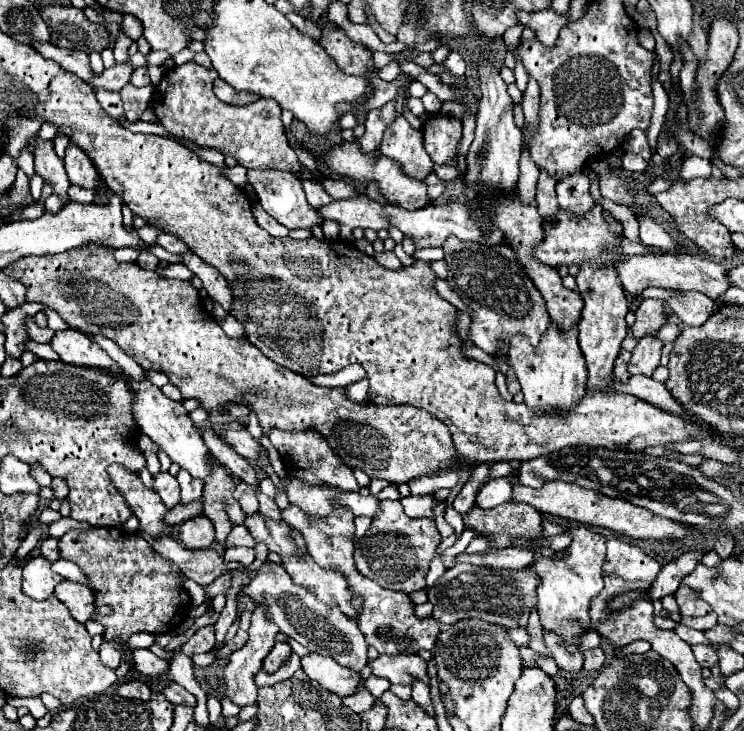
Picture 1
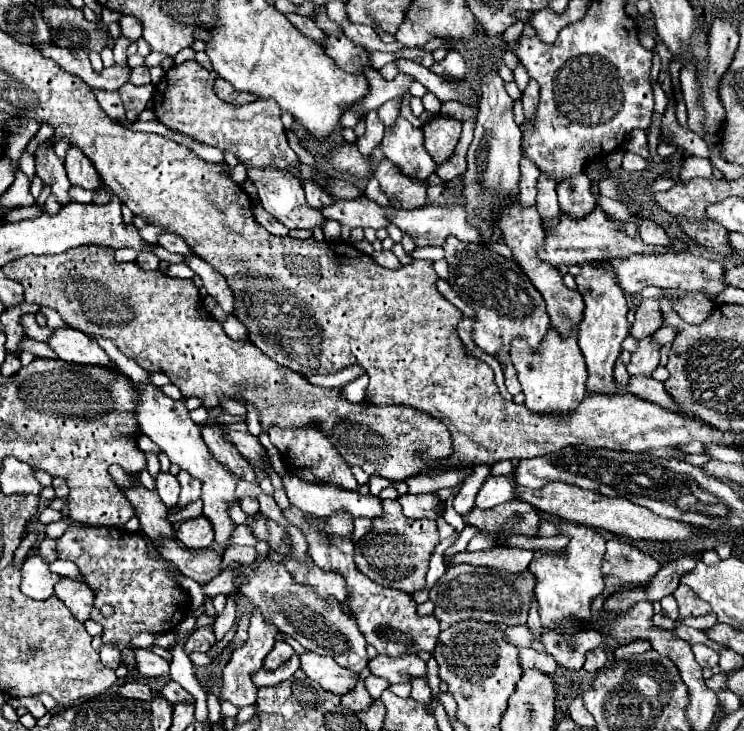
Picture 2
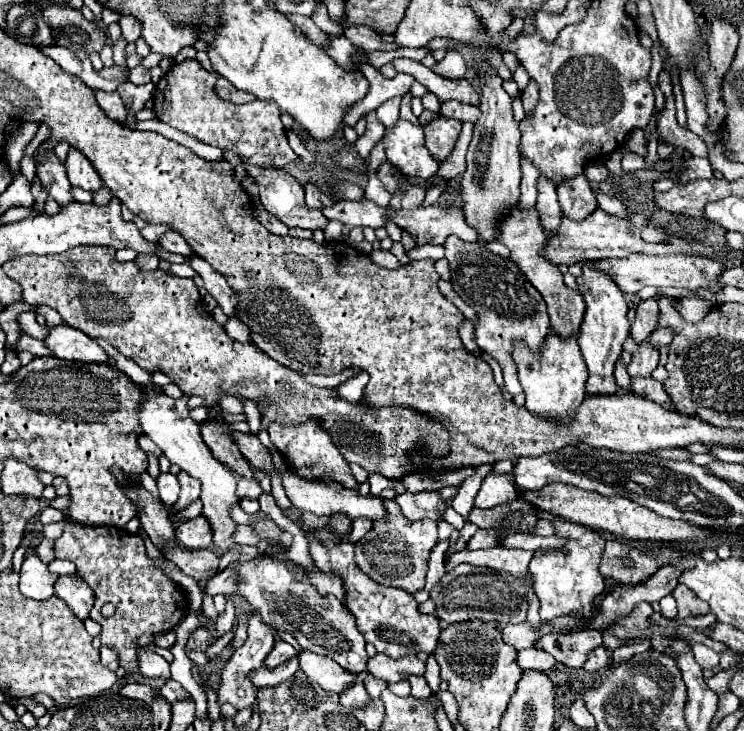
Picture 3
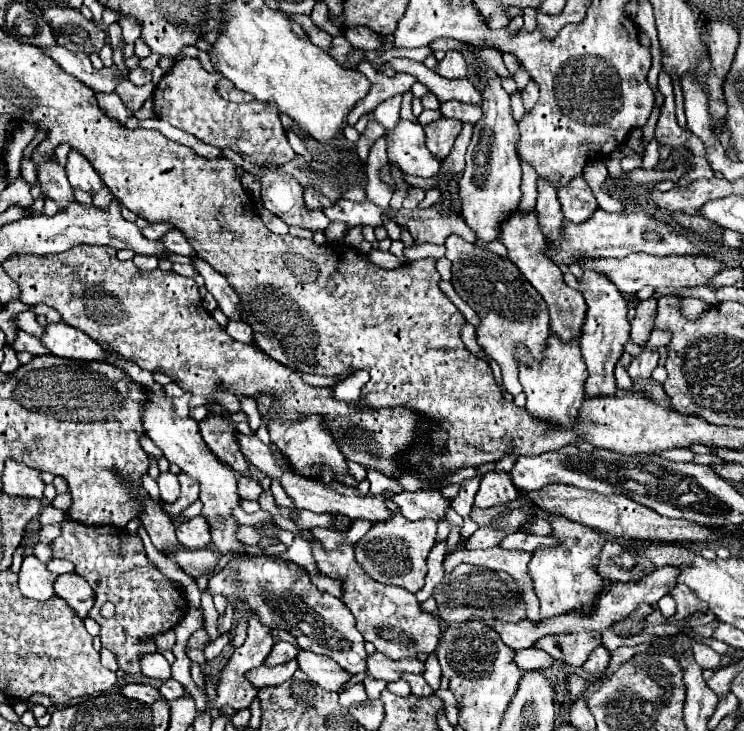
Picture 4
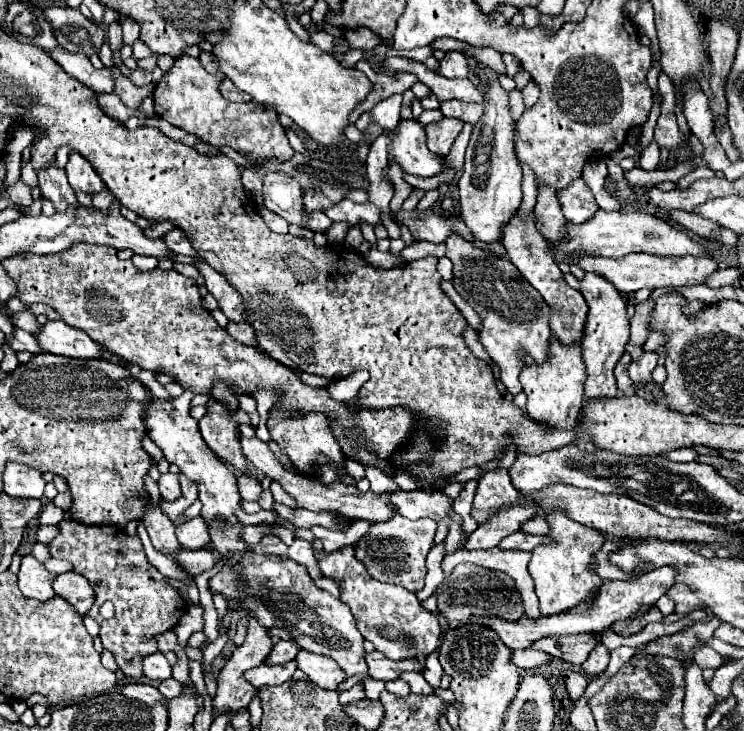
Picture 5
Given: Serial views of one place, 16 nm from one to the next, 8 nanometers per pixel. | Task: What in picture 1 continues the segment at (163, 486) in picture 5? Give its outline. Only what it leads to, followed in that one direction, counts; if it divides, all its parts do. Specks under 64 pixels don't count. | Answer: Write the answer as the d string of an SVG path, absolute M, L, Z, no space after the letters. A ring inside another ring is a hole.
M162 472L162 474L154 476L154 490L160 494L166 508L174 508L180 502L180 486L172 474Z

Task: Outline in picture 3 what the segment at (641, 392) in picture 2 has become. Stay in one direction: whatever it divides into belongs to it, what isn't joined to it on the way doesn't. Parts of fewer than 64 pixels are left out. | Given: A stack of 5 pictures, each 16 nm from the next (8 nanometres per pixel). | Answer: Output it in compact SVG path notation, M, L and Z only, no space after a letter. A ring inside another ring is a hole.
M650 378L650 380L632 380L632 388L630 390L634 394L640 394L640 396L644 396L644 398L648 398L648 400L652 400L656 404L662 404L664 408L670 408L672 410L672 404L668 400L668 394L664 392L662 384L656 382L654 378Z

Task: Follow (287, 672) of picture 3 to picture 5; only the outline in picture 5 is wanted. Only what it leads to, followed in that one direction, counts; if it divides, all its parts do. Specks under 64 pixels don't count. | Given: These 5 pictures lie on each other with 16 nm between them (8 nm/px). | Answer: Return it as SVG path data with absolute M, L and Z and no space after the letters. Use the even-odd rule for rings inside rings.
M288 662L288 664L278 664L278 666L268 666L262 664L258 668L250 668L248 672L244 672L246 682L250 682L254 688L262 688L262 686L278 686L282 682L286 682L296 670L296 662Z

